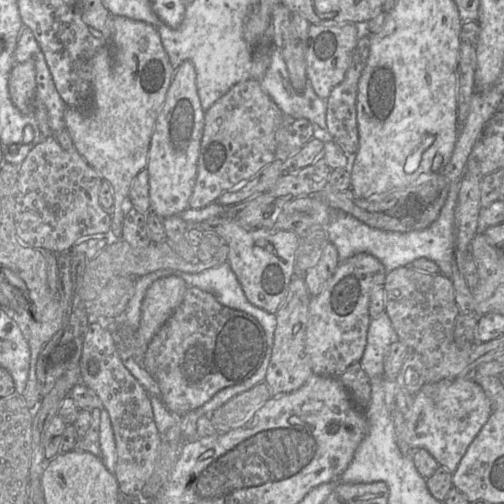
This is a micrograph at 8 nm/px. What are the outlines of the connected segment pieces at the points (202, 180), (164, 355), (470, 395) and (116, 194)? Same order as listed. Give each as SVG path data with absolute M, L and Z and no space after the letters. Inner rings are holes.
M249 78L239 82L218 99L205 113L196 181L189 207L200 209L211 203L217 203L223 192L251 178L273 162L277 158L275 135L283 124L286 125L286 121L282 111L262 88L260 80Z
M188 287L180 304L148 344L142 365L155 379L168 411L181 417L204 405L220 390L249 379L261 365L266 346L257 319L221 305L199 288Z
M470 376L426 383L415 395L412 408L405 416L404 440L413 450L427 450L440 467L453 473L492 412L482 387Z
M111 16L110 44L93 58L91 94L83 108L66 107L67 129L74 148L113 189L113 209L123 212L136 175L146 168L150 142L159 111L175 69L151 24L124 16Z

